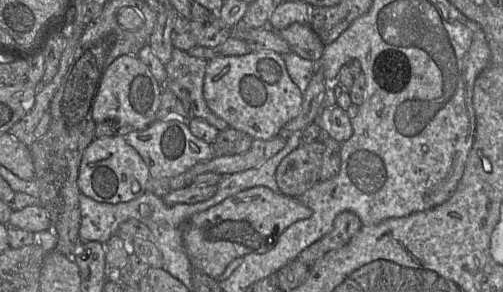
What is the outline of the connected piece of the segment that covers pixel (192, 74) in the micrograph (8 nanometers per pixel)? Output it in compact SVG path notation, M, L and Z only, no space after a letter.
M173 48L171 59L164 66L168 80L178 83L188 91L191 117L202 119L218 131L222 131L229 125L208 108L203 97L207 62L207 60L190 56L185 51Z

